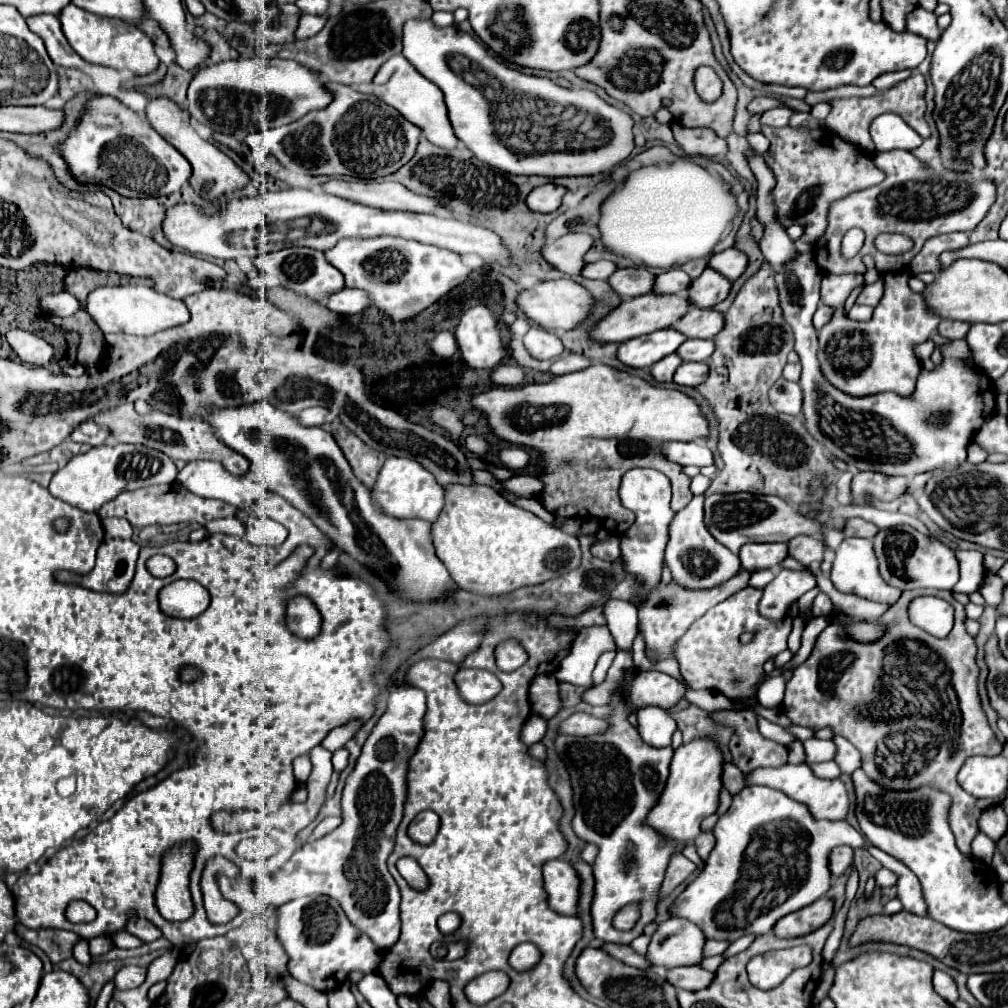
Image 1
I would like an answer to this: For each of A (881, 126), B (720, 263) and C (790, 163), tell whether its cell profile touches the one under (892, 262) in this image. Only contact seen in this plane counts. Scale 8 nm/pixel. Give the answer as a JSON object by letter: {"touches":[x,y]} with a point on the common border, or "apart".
{"A":{"touches":[892,150]},"B":"apart","C":{"touches":[855,191]}}

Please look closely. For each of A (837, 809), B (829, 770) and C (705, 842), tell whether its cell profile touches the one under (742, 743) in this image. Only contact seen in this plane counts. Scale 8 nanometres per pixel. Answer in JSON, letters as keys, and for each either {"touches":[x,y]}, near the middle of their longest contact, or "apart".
{"A":{"touches":[765,767]},"B":"apart","C":"apart"}

